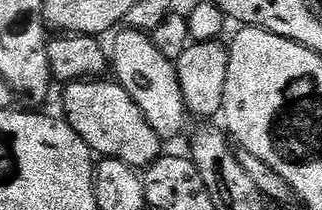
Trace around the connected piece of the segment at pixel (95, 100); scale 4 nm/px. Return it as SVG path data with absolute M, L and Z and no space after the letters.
M77 81L64 90L63 118L97 156L117 159L137 169L149 167L162 154L162 142L134 98L117 81Z

